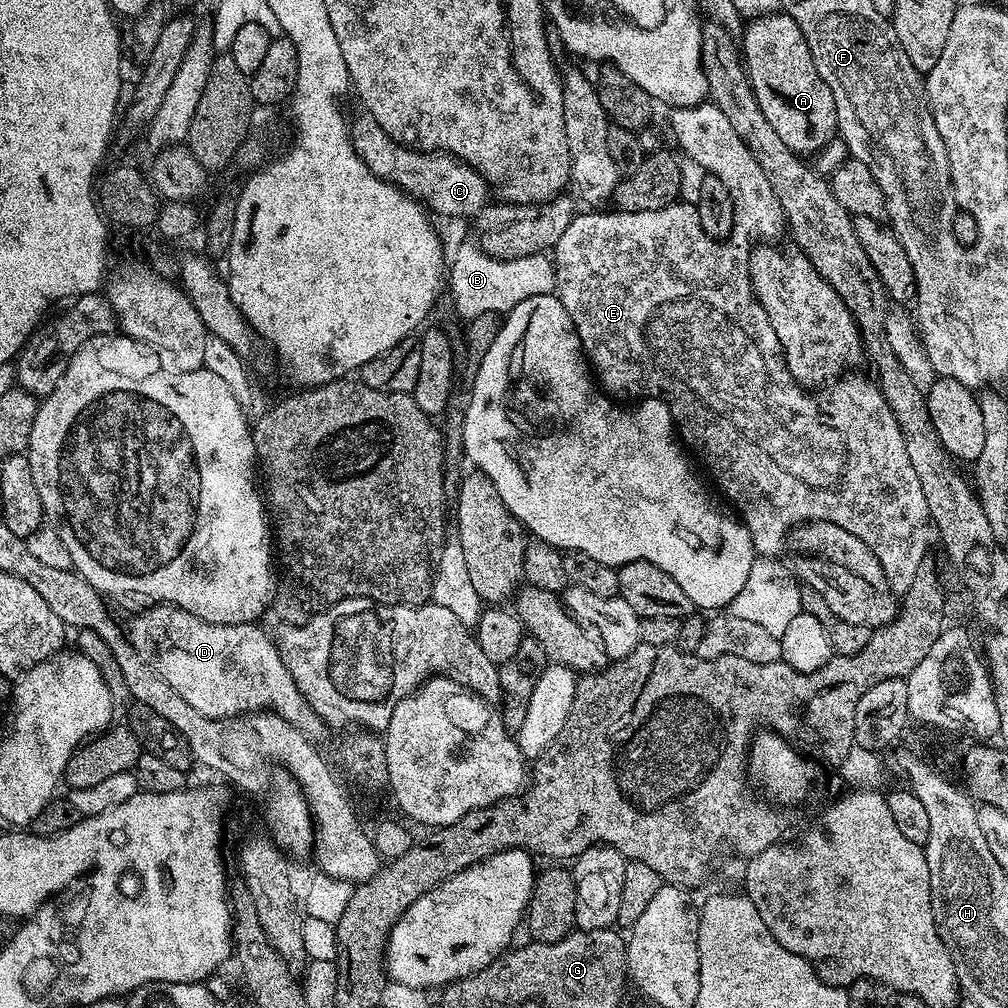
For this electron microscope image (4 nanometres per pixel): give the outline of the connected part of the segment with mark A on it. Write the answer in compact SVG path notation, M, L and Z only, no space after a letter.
M783 10L765 16L753 16L743 25L738 44L742 49L742 59L748 81L752 84L752 92L756 95L762 114L766 114L766 122L774 126L778 138L782 138L782 142L786 142L786 146L790 146L790 150L797 154L815 154L830 143L837 135L834 94L830 94L830 86L822 82L814 66L810 46L806 46L806 38L802 38L802 30L798 30L798 22L794 22L794 18L790 18Z

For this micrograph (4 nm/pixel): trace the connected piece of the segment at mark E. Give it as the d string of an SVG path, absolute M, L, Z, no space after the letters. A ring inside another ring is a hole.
M675 202L666 205L664 209L644 210L642 213L619 210L604 211L608 210L584 210L581 216L580 213L573 215L570 226L566 226L566 231L562 234L562 238L558 238L554 249L556 292L562 306L566 306L566 310L574 322L580 345L584 347L584 355L594 369L595 379L601 389L613 398L621 398L620 396L662 397L664 403L668 405L673 425L683 447L690 452L692 448L693 454L704 463L705 470L712 475L713 482L724 491L725 498L736 507L735 515L740 523L746 526L760 556L772 556L774 552L772 548L778 547L783 540L785 543L786 533L793 526L809 520L829 520L842 526L842 530L850 530L850 534L854 534L854 538L862 538L862 542L866 542L866 546L870 546L870 550L874 550L874 554L886 574L886 582L892 587L892 591L897 594L903 593L904 589L910 586L910 582L914 582L914 574L918 574L922 562L929 555L930 517L926 506L926 494L922 494L922 486L918 483L918 474L914 474L914 466L910 466L910 454L906 454L906 442L902 442L902 430L898 426L886 398L882 398L879 387L869 377L868 381L864 376L848 376L849 374L841 375L835 382L813 392L801 388L793 380L784 361L784 352L780 348L778 334L774 334L774 326L770 326L770 318L766 318L766 310L762 310L762 306L756 301L755 294L752 293L752 279L748 273L749 256L740 256L740 252L738 252L740 244L742 244L742 250L750 248L750 245L746 243L748 224L740 224L740 228L732 228L731 236L723 242L717 242L702 230L698 210L695 203L692 202ZM718 408L814 408L816 420L822 426L834 430L842 438L842 458L838 464L838 472L834 476L830 476L828 480L822 480L820 484L808 482L806 478L800 478L800 476L788 472L782 464L778 464L772 458L772 454L764 446L760 446L754 438L750 438L738 424L734 424L734 420L728 414L720 412Z

